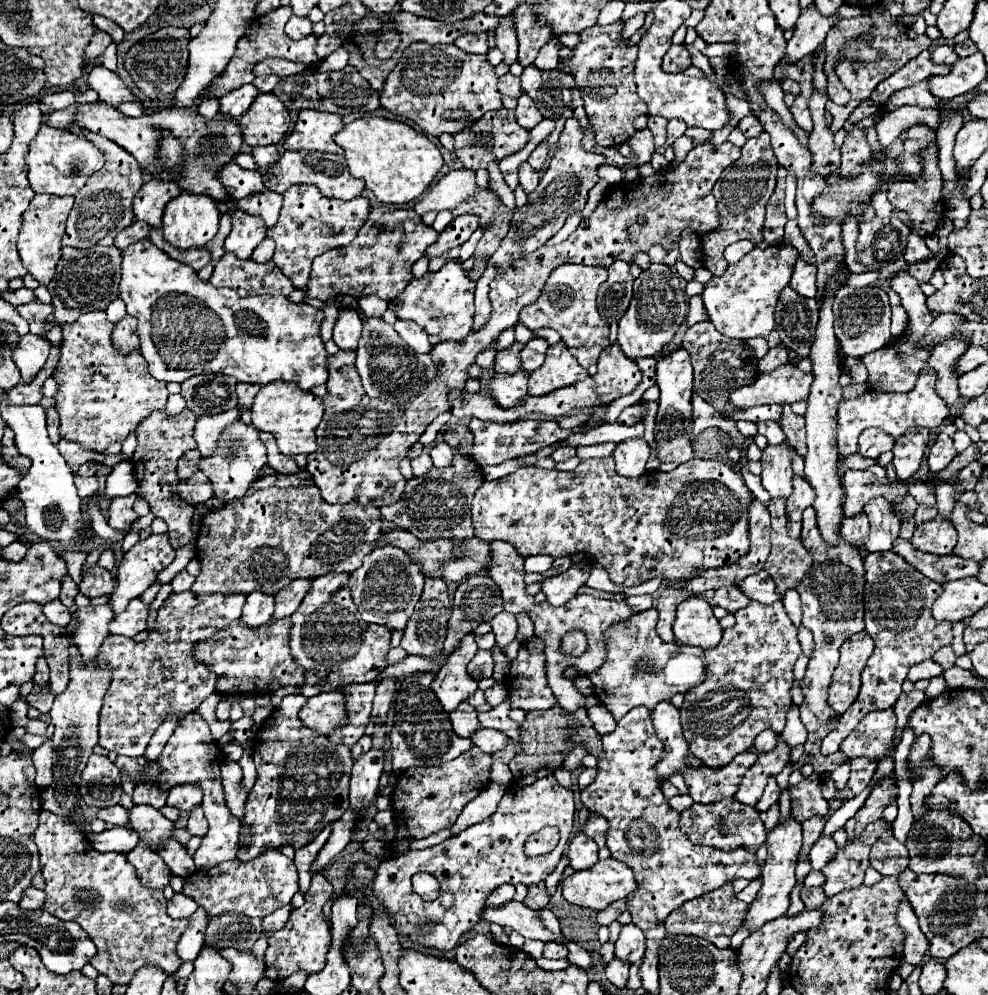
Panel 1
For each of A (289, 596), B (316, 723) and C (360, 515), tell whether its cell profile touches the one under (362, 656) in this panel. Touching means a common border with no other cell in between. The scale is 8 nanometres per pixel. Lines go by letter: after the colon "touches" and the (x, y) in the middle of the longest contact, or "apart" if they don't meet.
A: touches (302, 599)
B: touches (324, 691)
C: touches (330, 572)

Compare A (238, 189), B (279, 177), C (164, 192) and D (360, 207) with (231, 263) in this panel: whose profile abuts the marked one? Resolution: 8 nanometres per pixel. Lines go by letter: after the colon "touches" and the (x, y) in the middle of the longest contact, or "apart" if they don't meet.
A: apart
B: apart
C: apart
D: touches (284, 273)

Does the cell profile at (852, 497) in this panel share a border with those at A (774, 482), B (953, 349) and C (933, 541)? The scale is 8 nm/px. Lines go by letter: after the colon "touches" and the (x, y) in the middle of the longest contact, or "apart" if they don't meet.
A: apart
B: apart
C: apart

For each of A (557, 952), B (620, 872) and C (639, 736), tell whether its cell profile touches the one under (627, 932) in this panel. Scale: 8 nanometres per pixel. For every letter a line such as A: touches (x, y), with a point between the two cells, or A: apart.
A: apart
B: apart
C: touches (638, 926)

